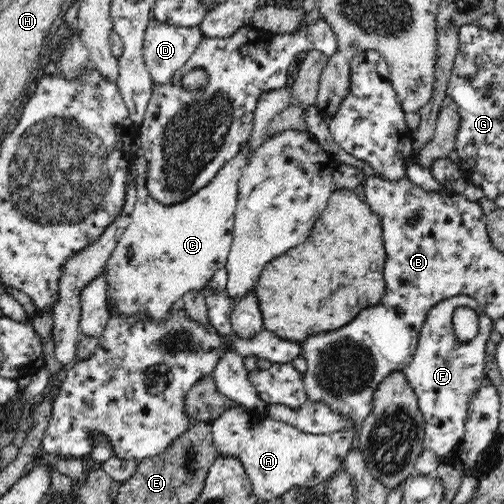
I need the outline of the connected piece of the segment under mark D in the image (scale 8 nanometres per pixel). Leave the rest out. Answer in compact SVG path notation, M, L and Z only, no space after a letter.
M152 19L145 28L144 54L147 69L150 71L154 85L163 85L170 82L177 70L180 70L188 59L199 47L200 41L204 38L201 27L182 27L164 23L158 23Z

